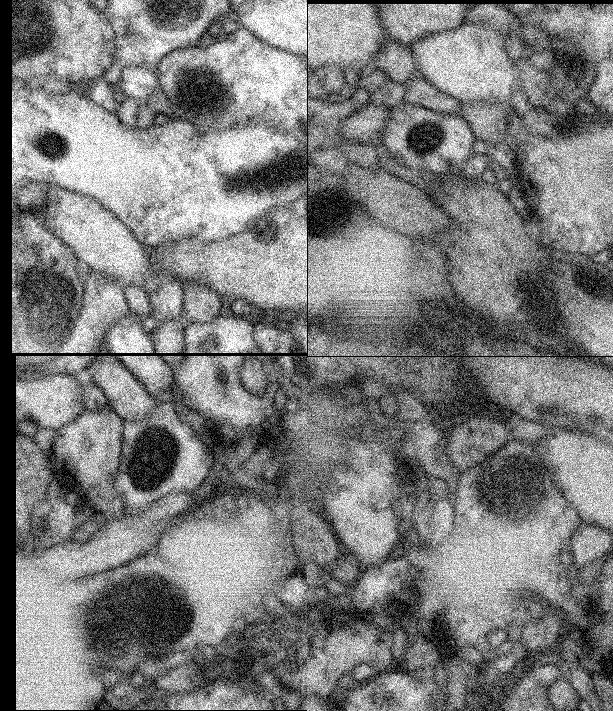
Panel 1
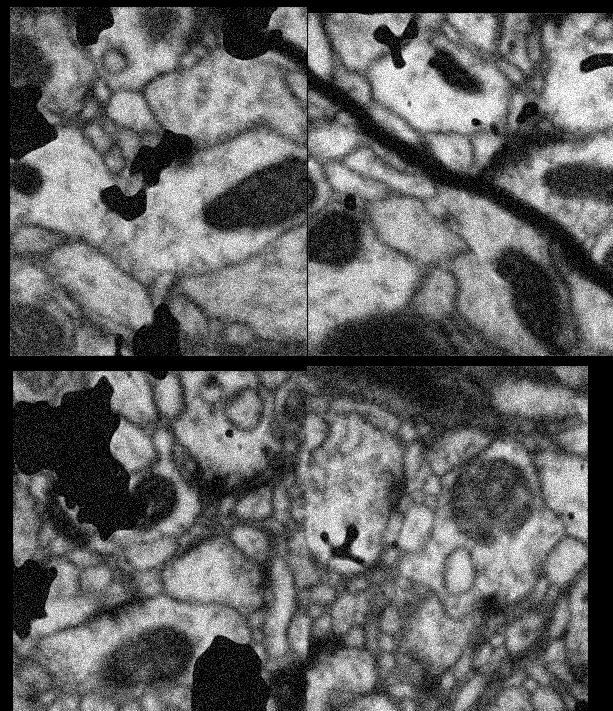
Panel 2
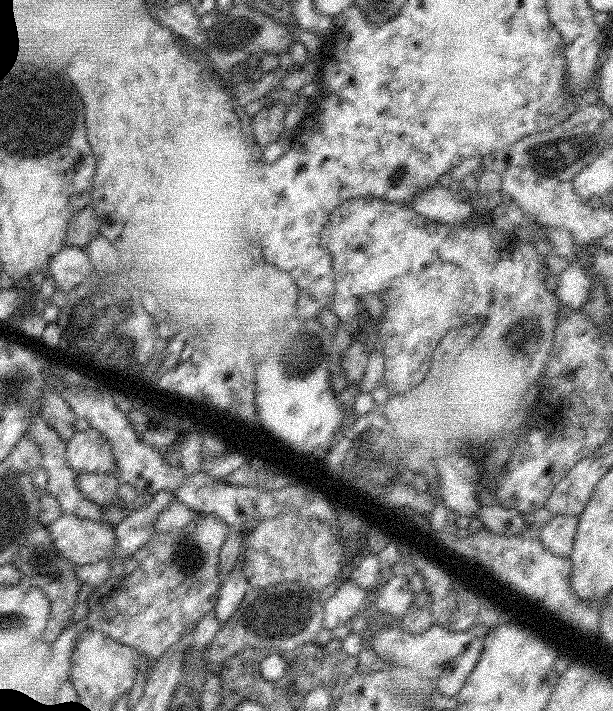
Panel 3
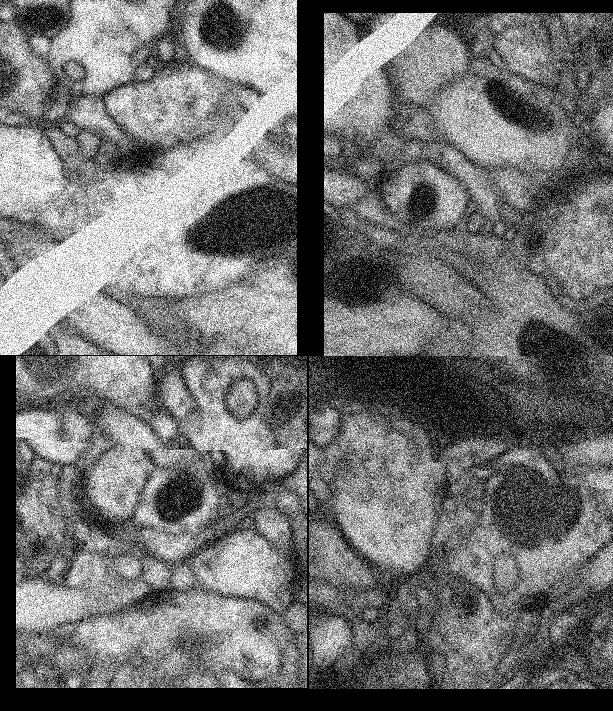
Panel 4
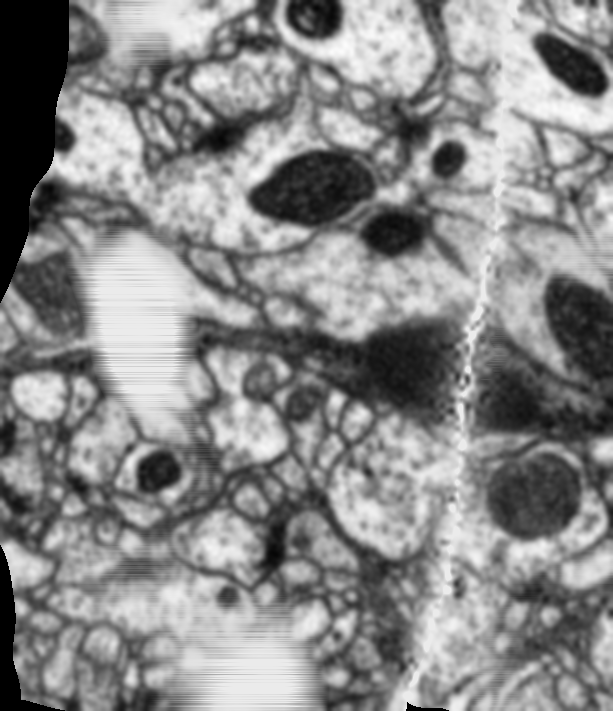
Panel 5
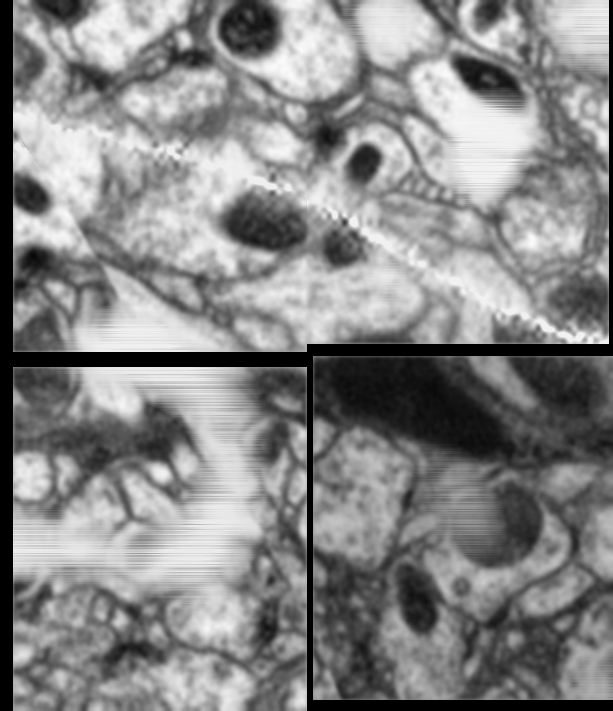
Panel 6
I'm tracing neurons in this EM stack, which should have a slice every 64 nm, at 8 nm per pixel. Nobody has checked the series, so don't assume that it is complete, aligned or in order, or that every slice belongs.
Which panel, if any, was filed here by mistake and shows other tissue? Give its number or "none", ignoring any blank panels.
3

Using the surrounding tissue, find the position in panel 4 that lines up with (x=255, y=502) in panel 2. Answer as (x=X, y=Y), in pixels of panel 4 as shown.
(x=279, y=494)

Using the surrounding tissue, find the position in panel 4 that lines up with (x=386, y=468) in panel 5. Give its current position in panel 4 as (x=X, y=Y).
(x=385, y=470)

